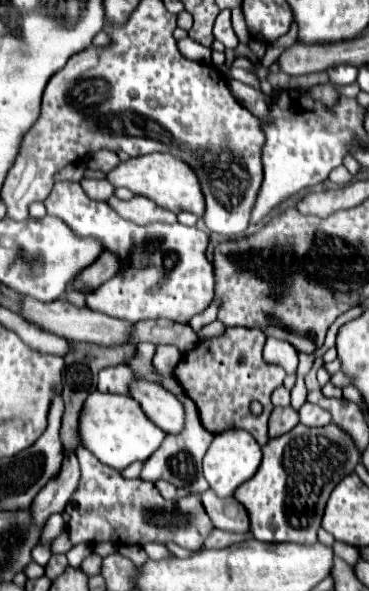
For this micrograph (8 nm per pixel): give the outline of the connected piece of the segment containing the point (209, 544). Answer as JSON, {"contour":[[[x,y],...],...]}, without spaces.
{"contour":[[[213,528],[211,534],[205,538],[205,548],[227,548],[231,544],[237,544],[237,542],[243,542],[243,540],[249,540],[253,538],[251,532],[247,534],[233,534],[233,532],[225,532],[225,530],[219,530],[219,528]]]}

